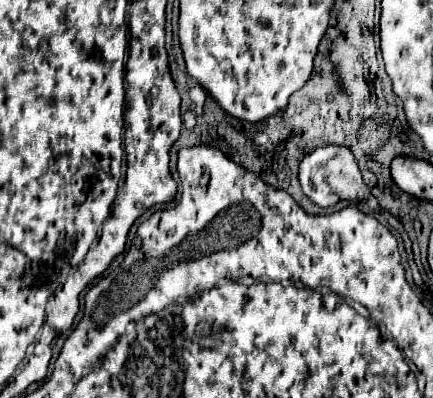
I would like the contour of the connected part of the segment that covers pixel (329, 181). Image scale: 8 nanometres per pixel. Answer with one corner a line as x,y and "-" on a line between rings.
327,145
307,153
299,165
299,183
309,201
313,201
319,207
331,207
339,201
361,203
371,197
371,191
361,179
361,171
357,169
351,149
341,145

